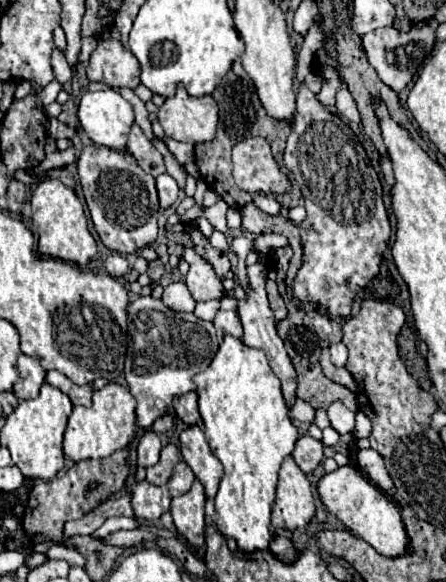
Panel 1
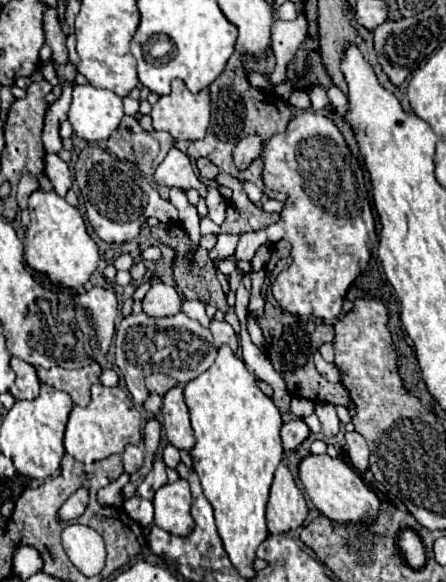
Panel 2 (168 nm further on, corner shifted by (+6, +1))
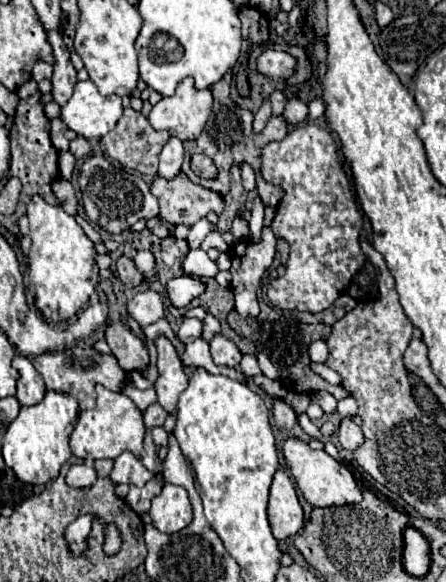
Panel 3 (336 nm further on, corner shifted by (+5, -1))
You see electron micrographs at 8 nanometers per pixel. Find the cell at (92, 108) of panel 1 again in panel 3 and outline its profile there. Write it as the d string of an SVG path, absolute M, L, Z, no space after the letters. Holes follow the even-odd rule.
M92 80L76 82L72 98L62 106L62 122L84 138L102 138L122 116L122 98L102 96Z

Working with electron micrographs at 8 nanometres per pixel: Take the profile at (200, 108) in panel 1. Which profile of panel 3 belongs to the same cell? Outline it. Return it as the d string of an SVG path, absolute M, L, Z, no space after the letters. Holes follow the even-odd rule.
M186 78L178 84L176 94L162 98L150 112L148 120L156 130L168 130L180 140L200 136L212 112L210 90L194 88L194 80Z

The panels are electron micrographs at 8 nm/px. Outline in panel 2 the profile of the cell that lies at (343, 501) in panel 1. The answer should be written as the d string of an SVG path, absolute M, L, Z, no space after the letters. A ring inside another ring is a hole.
M327 454L323 456L307 456L301 460L299 464L299 478L303 482L303 488L307 492L307 496L311 498L311 502L315 504L315 508L327 516L329 520L347 524L347 522L367 522L373 524L379 516L379 508L381 502L377 498L377 494L373 490L369 490L361 476L349 468L343 460L339 458L331 458Z

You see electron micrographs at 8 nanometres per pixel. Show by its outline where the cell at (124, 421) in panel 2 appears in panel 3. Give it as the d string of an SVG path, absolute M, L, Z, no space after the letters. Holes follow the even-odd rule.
M96 386L98 392L98 404L92 410L84 410L78 416L78 424L70 436L70 448L76 458L116 458L122 452L132 452L134 456L142 456L142 440L146 426L142 422L140 408L120 392L106 390L104 386Z

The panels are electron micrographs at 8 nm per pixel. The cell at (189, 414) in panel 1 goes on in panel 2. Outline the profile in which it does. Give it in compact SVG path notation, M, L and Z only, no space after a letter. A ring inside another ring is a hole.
M151 374L145 378L147 382L147 388L159 396L165 396L165 392L169 392L169 388L175 388L179 382L173 380L171 376L165 376L165 374Z

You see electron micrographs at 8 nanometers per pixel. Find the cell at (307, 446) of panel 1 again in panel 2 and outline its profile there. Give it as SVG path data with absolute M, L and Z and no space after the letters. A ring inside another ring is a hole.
M291 420L283 424L281 428L281 438L283 438L283 448L287 452L295 452L309 436L309 428L303 420Z

